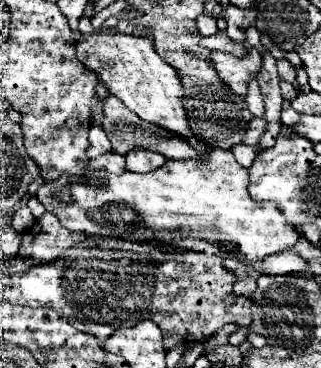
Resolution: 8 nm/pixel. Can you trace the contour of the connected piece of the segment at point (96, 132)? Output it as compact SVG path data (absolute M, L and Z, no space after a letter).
M93 126L93 128L91 128L91 132L89 132L89 142L91 142L91 146L89 146L89 158L97 158L97 156L101 156L101 154L105 154L105 152L111 150L111 142L109 142L109 138L103 134L101 126Z

